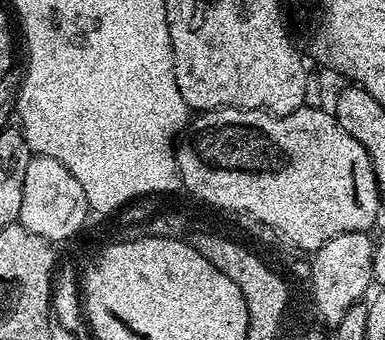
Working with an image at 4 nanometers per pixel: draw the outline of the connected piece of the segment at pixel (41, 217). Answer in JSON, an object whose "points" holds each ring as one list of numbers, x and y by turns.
{"points":[[31,156,28,171,24,171,24,196,20,198,20,215,17,224,22,225,32,235,40,235,52,243,66,241,82,229,86,213,91,212,84,187,76,180,76,175,51,157]]}

